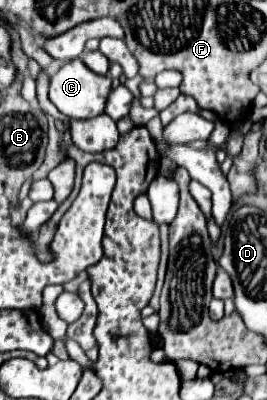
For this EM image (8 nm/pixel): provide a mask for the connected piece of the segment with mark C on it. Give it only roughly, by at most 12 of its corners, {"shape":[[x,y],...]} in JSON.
{"shape":[[79,58],[49,78],[49,100],[67,118],[103,114],[111,78]]}

